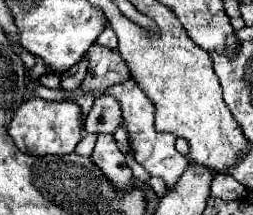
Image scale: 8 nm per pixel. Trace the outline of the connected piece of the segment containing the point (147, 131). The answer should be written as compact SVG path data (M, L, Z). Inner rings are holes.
M128 79L124 83L118 83L116 87L110 87L108 91L90 91L90 96L97 98L101 96L114 95L120 105L122 105L122 115L124 115L124 129L128 133L128 143L130 143L130 149L134 153L134 161L140 163L148 173L150 177L160 177L164 179L166 187L172 189L180 175L186 171L188 167L188 159L184 155L180 155L174 147L174 141L176 137L174 135L168 135L168 133L158 133L154 129L154 107L150 105L150 99L144 95L144 91L140 91L138 83L134 79ZM128 105L134 105L130 109L124 109Z

